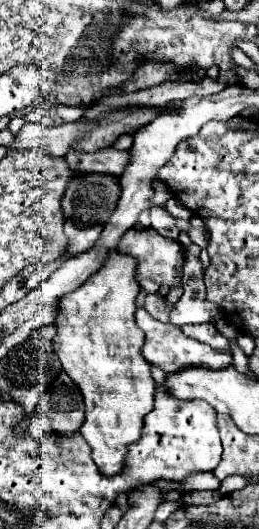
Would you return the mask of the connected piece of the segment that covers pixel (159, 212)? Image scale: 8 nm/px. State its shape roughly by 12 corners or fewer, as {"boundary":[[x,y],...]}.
{"boundary":[[164,207],[152,209],[152,229],[178,239],[178,227]]}

